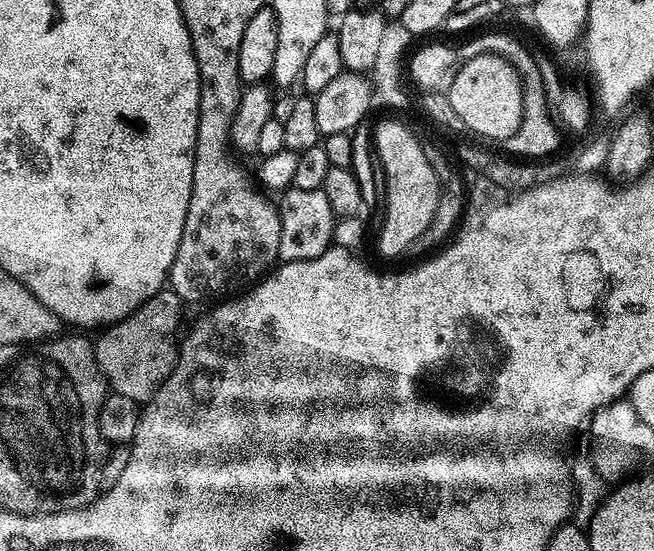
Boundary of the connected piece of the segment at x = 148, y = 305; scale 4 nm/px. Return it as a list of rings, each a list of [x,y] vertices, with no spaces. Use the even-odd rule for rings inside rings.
[[[161,290],[149,298],[141,308],[134,310],[124,320],[119,320],[118,323],[105,327],[97,335],[101,336],[95,337],[96,361],[107,387],[112,392],[126,394],[126,398],[134,398],[137,402],[147,402],[159,390],[162,382],[166,382],[166,378],[174,370],[178,355],[176,331],[180,328],[180,307],[182,307],[182,301],[177,292]]]

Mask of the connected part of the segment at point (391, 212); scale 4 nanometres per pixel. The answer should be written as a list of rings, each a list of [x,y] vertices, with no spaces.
[[[379,121],[376,128],[376,149],[374,155],[382,158],[382,170],[386,170],[386,214],[380,228],[380,252],[384,256],[404,256],[410,242],[430,226],[434,210],[438,210],[441,184],[433,180],[423,154],[413,144],[411,136],[396,124]]]

